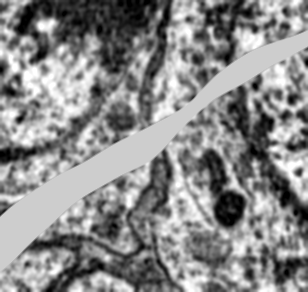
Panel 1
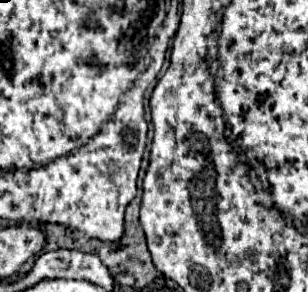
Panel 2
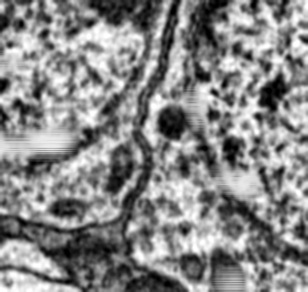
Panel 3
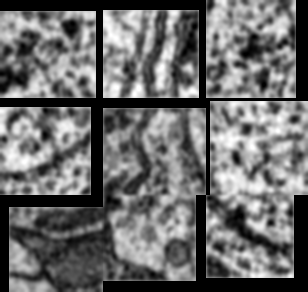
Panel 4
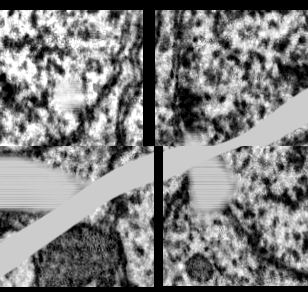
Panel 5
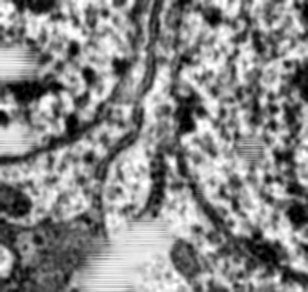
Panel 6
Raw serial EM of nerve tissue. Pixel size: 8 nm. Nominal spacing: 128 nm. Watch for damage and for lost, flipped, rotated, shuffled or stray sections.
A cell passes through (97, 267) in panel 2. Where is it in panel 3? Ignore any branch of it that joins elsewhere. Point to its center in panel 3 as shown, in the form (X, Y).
(12, 251)

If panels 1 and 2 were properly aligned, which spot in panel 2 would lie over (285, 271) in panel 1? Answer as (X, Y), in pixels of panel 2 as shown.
(274, 251)

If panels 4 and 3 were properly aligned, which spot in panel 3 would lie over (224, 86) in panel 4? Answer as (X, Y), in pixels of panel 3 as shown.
(236, 86)

